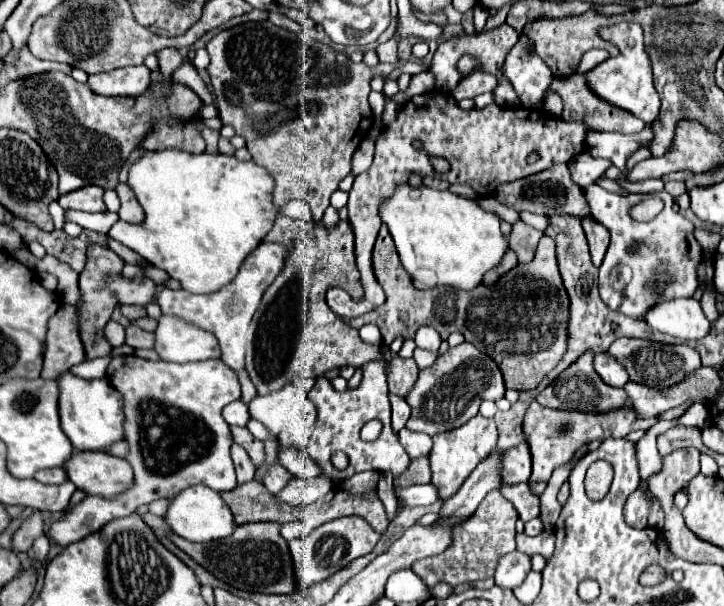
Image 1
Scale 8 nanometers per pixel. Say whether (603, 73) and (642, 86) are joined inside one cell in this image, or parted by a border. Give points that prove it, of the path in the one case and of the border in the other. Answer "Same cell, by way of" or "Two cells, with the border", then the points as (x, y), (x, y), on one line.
Same cell, by way of (623, 63), (644, 77)

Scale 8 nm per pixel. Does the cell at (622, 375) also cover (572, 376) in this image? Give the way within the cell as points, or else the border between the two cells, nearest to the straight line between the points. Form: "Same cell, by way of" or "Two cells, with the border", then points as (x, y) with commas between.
Two cells, with the border (595, 354), (593, 367), (596, 369), (596, 372), (600, 375), (600, 378), (602, 378), (602, 380), (606, 384), (609, 384), (614, 388), (624, 387)

